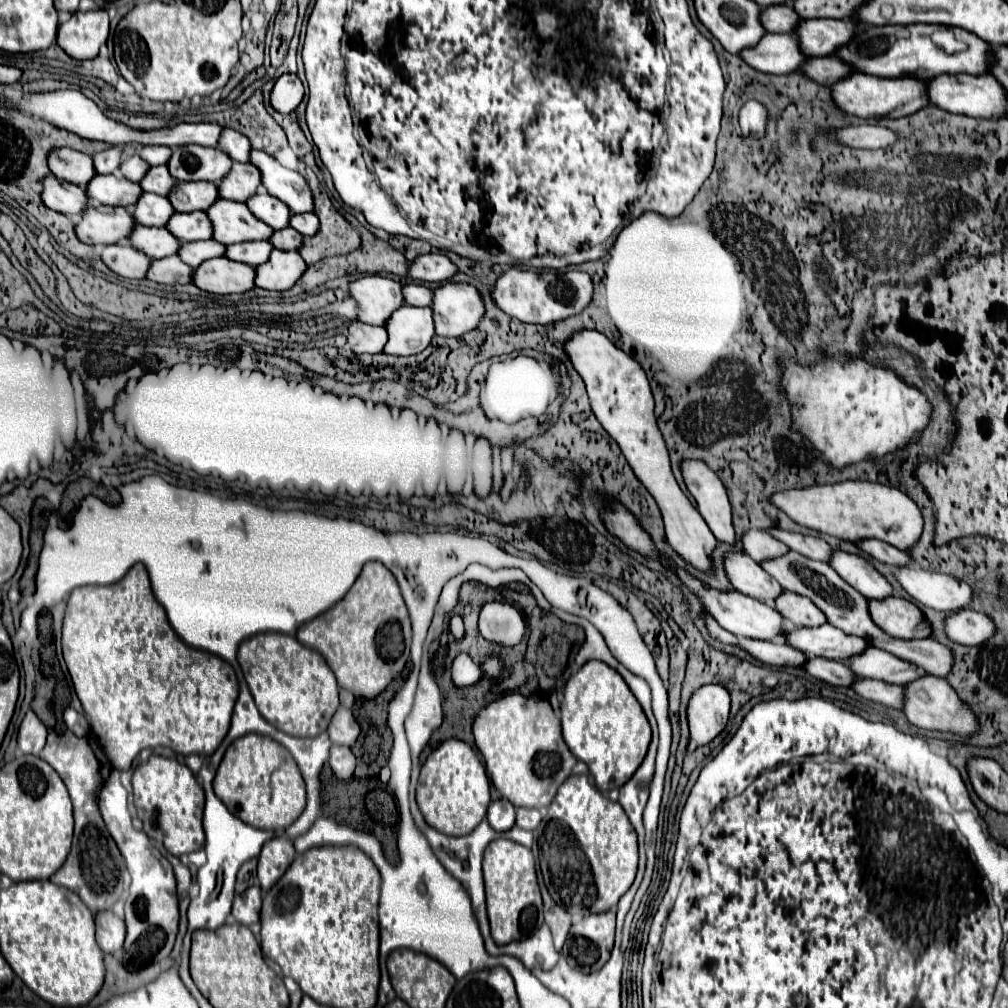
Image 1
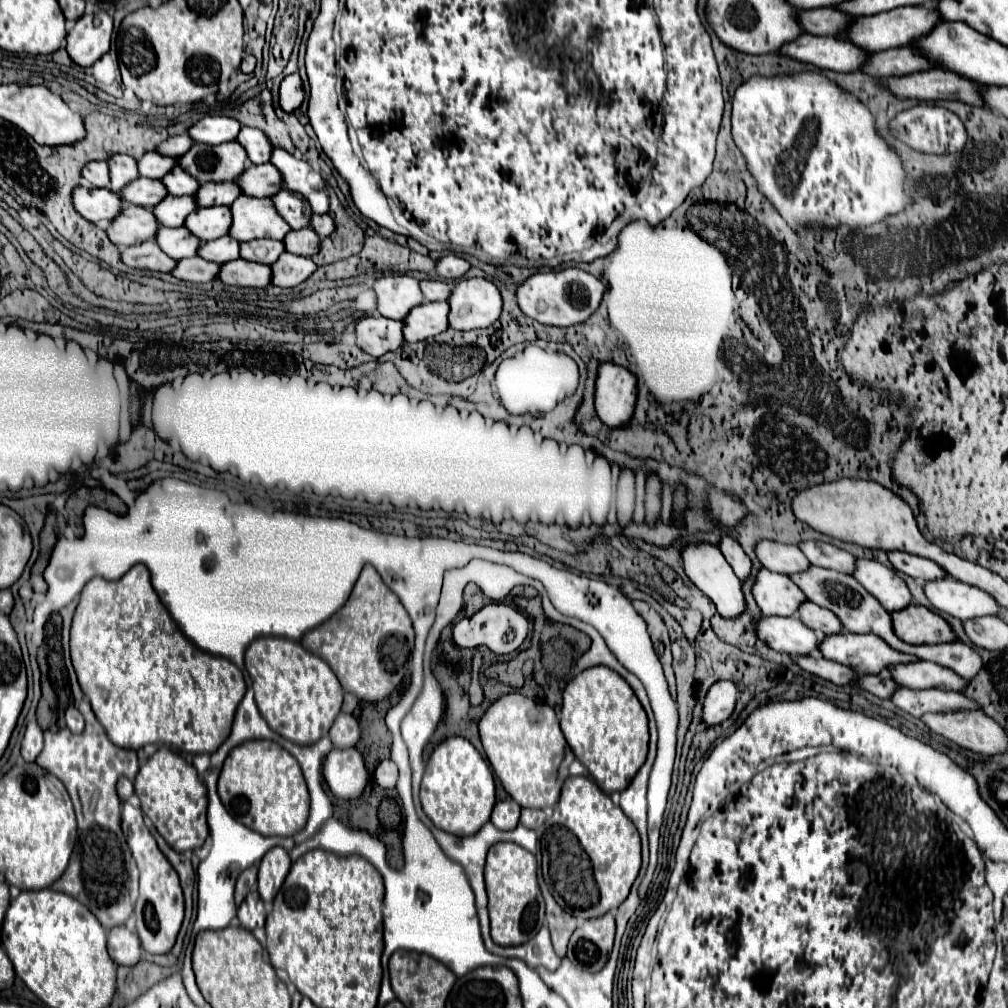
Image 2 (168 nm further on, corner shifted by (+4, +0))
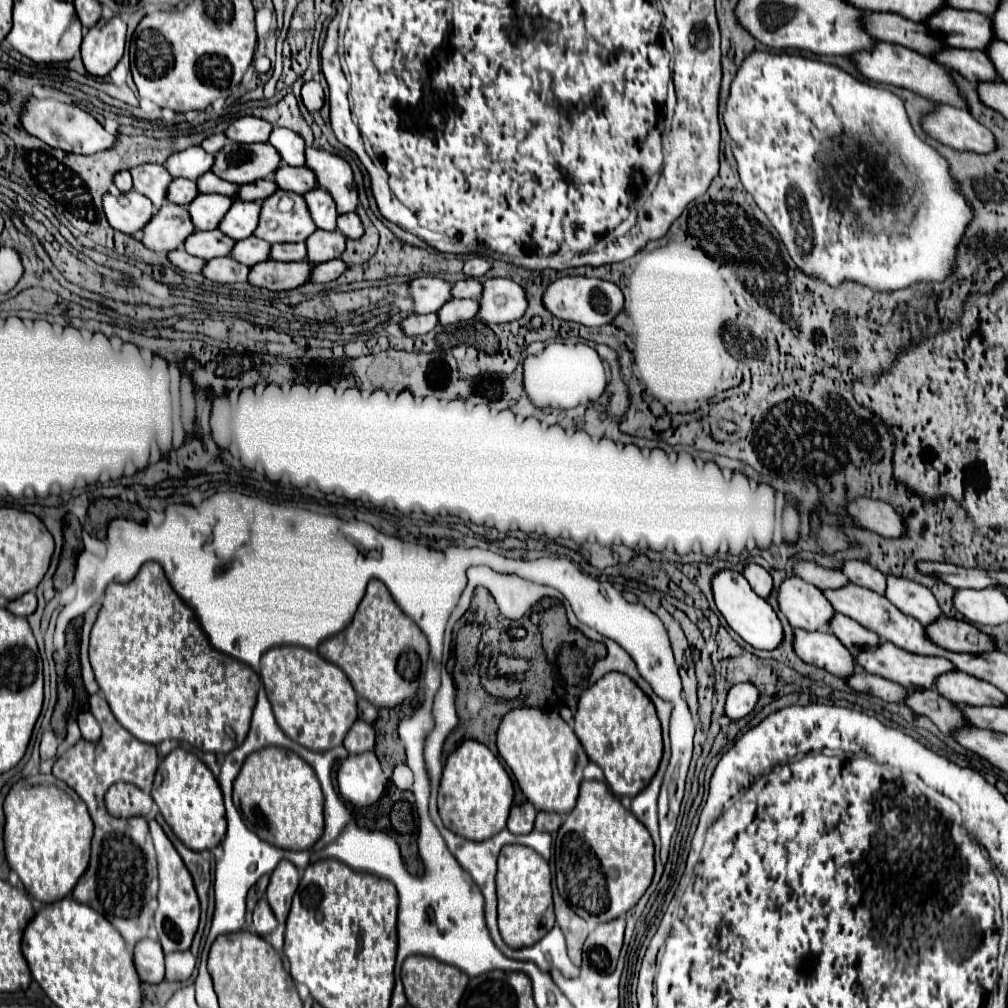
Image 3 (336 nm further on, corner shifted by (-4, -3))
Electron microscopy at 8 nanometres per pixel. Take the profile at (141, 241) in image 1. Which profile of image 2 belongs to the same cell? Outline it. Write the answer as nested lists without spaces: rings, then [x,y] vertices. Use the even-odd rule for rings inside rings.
[[[159,227],[157,243],[169,257],[175,257],[177,261],[185,257],[195,257],[201,247],[201,239],[195,237],[187,227]]]

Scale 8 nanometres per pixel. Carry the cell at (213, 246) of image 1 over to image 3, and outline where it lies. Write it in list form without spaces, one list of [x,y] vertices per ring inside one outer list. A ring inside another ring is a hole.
[[[249,236],[245,240],[235,242],[235,248],[231,248],[229,256],[233,260],[239,260],[239,262],[247,264],[251,268],[251,266],[255,266],[255,264],[269,258],[269,242],[259,240],[255,236]]]

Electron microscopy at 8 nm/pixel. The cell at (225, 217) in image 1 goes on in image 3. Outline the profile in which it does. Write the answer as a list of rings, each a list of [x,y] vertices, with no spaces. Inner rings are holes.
[[[277,190],[261,204],[263,204],[263,208],[259,214],[259,224],[253,234],[261,240],[267,240],[269,244],[273,244],[273,242],[305,242],[307,236],[311,236],[317,230],[317,226],[313,224],[311,216],[309,216],[303,196],[299,196],[295,192]],[[285,194],[289,194],[289,198],[293,200],[293,210],[279,212],[277,202]]]

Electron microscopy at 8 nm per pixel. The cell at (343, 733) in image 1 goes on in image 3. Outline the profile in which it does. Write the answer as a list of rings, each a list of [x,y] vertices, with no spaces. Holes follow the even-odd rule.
[[[359,718],[359,720],[351,726],[351,730],[347,732],[343,746],[345,746],[347,752],[351,752],[351,754],[361,754],[361,752],[373,750],[373,746],[375,746],[375,730],[373,730],[373,726]]]

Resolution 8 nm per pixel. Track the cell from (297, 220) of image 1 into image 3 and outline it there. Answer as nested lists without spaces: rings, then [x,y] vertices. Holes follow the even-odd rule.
[[[355,212],[341,214],[337,218],[337,230],[343,232],[343,236],[347,236],[347,238],[363,236],[363,226],[361,226],[361,220],[359,220],[359,216]]]

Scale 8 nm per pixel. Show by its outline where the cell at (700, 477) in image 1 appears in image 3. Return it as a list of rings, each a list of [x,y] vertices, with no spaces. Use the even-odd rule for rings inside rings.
[[[747,564],[745,568],[743,568],[743,576],[747,578],[747,582],[751,584],[751,588],[761,596],[761,598],[767,598],[769,596],[769,592],[771,592],[771,588],[773,588],[773,580],[771,580],[771,574],[765,570],[765,568],[761,568],[759,564]]]

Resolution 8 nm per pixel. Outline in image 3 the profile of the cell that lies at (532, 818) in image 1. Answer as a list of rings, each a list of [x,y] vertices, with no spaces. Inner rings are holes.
[[[537,812],[535,830],[539,830],[539,832],[555,832],[555,830],[559,830],[559,826],[561,826],[559,814],[553,814],[553,812]]]

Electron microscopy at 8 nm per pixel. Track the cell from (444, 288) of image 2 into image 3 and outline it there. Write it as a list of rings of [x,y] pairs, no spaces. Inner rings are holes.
[[[469,278],[469,280],[455,282],[451,288],[453,288],[453,290],[451,290],[451,296],[453,296],[453,298],[471,298],[471,300],[477,300],[483,286],[481,286],[479,280]]]

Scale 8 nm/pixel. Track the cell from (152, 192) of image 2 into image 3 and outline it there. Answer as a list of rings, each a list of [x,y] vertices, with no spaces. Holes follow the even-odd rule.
[[[175,178],[171,180],[171,184],[167,186],[167,200],[179,206],[189,204],[193,198],[197,196],[197,186],[191,180],[185,178]]]

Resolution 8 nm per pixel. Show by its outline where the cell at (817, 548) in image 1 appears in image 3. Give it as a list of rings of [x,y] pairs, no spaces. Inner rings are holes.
[[[845,560],[841,566],[841,572],[845,572],[845,576],[859,586],[865,586],[873,592],[883,594],[885,592],[885,576],[883,572],[871,568],[871,564],[861,562],[861,560]]]

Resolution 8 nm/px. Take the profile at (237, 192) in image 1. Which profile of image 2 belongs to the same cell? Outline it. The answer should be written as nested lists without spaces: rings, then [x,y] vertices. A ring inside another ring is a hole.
[[[265,163],[247,167],[237,181],[243,193],[249,197],[271,197],[281,189],[283,177],[275,165]]]

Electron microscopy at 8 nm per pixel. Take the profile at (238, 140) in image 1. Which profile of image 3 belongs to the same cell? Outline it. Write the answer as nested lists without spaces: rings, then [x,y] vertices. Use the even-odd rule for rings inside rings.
[[[273,128],[267,142],[271,142],[271,146],[277,148],[283,164],[287,164],[287,166],[305,164],[305,156],[303,156],[305,144],[303,144],[303,138],[297,136],[295,132],[291,132],[287,128]]]

